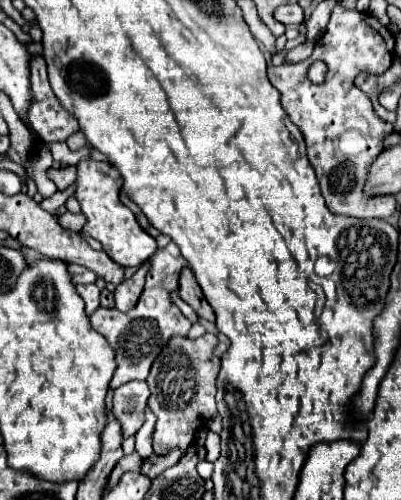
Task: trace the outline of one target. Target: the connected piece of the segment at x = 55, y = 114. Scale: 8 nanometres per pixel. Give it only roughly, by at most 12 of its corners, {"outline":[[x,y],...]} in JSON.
{"outline":[[32,56],[30,126],[50,142],[78,132],[78,120],[50,88],[46,62]]}

